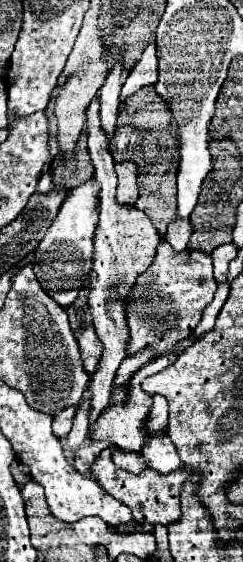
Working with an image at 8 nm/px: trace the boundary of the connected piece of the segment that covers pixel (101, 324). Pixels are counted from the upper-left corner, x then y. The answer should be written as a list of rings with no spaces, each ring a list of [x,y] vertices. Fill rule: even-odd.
[[[93,100],[85,110],[87,120],[87,148],[95,166],[95,180],[101,186],[101,204],[99,204],[99,224],[95,230],[95,254],[93,254],[93,270],[89,276],[89,310],[93,316],[93,328],[99,336],[99,340],[105,346],[105,354],[101,358],[101,366],[97,368],[97,374],[91,376],[87,396],[91,400],[91,414],[89,414],[89,428],[97,422],[101,412],[109,406],[109,394],[113,392],[113,378],[121,364],[125,354],[125,312],[123,312],[123,300],[125,294],[129,294],[129,286],[133,286],[137,274],[143,274],[155,256],[155,248],[161,242],[157,228],[141,210],[129,210],[127,206],[117,206],[115,202],[115,188],[117,188],[117,176],[113,170],[113,158],[109,154],[109,140],[105,134],[101,134],[99,124],[99,102]]]

